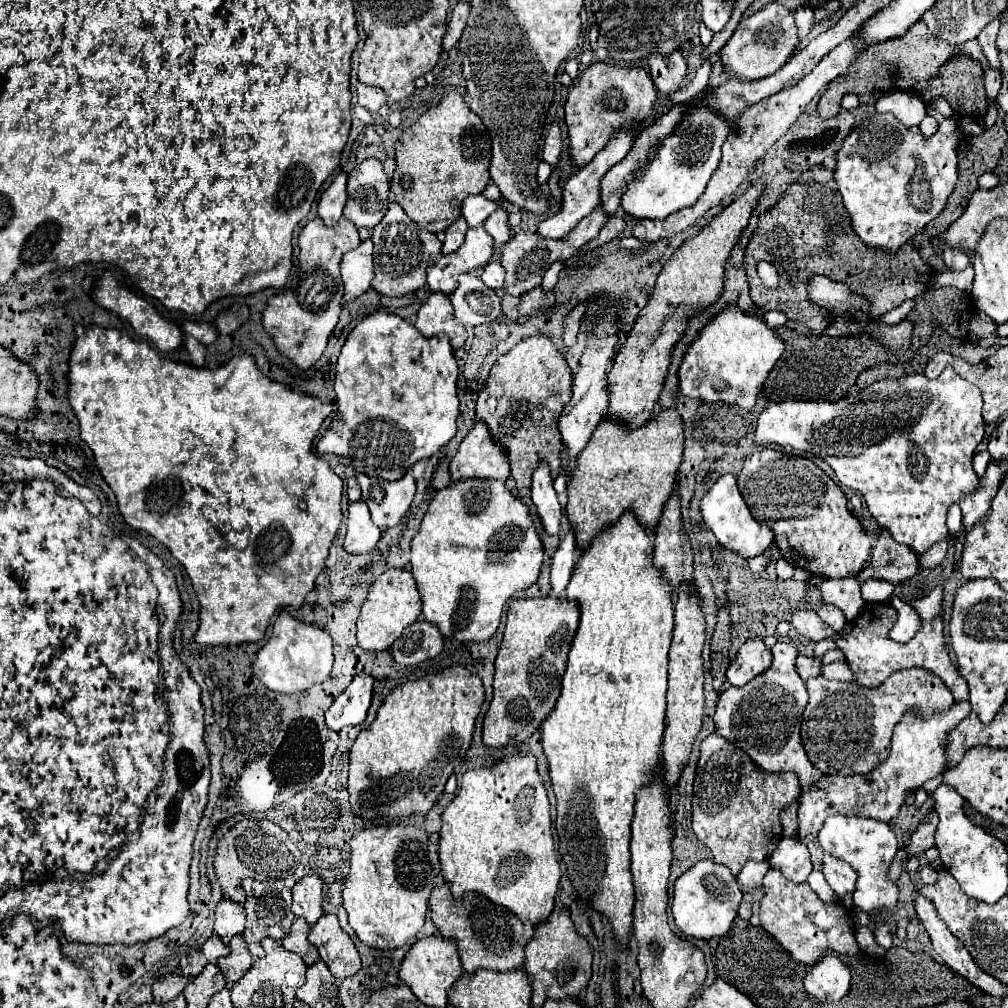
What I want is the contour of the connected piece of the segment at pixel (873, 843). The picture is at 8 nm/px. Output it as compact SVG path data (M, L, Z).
M828 817L820 831L820 845L826 853L850 863L858 873L858 885L854 891L854 905L862 911L882 909L888 911L898 901L898 887L888 879L888 865L898 851L896 833L888 823L866 817Z

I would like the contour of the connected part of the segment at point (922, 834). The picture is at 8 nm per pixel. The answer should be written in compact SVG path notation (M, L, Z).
M930 811L930 821L922 827L918 827L918 831L912 835L910 839L910 845L906 847L906 855L908 857L914 857L918 853L924 853L926 849L934 847L934 825L936 825L936 817L932 817L934 811Z

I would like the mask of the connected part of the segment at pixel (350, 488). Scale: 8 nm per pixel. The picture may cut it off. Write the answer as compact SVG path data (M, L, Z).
M348 469L348 479L346 479L346 495L348 495L348 501L354 503L360 499L360 489L358 489L358 481L356 481L356 475L354 471Z

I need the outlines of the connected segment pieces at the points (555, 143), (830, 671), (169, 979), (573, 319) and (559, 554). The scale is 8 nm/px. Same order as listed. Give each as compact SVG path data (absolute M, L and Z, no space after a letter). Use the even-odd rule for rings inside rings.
M550 125L548 135L546 135L546 141L544 141L544 149L542 149L542 159L554 167L558 163L560 151L562 151L560 129L558 129L558 125Z
M844 661L822 665L820 675L826 677L826 679L838 679L838 681L848 681L850 679L850 681L854 681L854 675L850 673L850 669L848 669L848 665Z
M164 975L162 979L158 979L154 985L152 985L152 993L154 993L154 1001L156 1003L168 1003L172 1001L174 997L178 997L184 987L190 983L192 979L190 977L184 977L184 975Z
M588 301L582 303L582 305L578 305L578 307L568 315L568 319L566 319L566 323L564 323L564 335L562 335L564 345L570 347L570 345L576 343L576 335L578 335L578 331L580 331L580 319L582 319L586 307L588 307Z
M570 529L566 533L566 537L560 541L556 553L554 553L554 559L552 559L552 565L550 565L550 583L552 583L552 591L550 595L552 597L562 597L570 577L572 577L572 569L574 569L574 563L576 563L576 549L578 549L578 543L576 543L576 535L574 531Z

